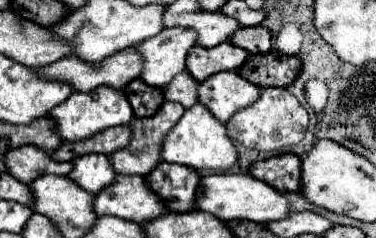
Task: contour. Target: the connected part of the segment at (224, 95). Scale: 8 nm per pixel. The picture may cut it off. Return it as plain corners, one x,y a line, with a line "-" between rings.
218,72
200,84
200,102
204,102
222,124
228,124
234,112
248,108
258,98
260,88
244,80
238,72

